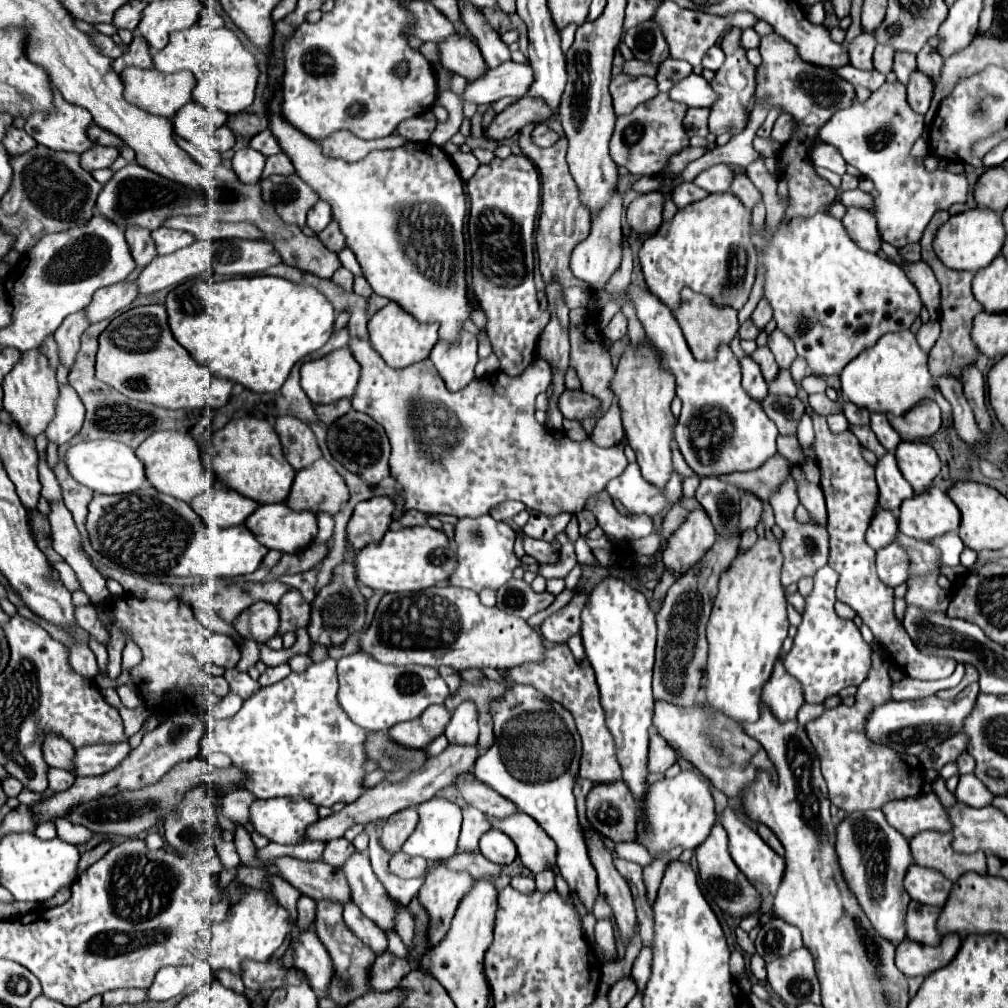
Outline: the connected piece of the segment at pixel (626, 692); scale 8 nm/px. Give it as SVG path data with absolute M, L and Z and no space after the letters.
M604 577L590 591L588 603L582 613L582 643L586 649L586 659L596 673L596 681L600 687L600 703L604 705L606 723L612 731L616 743L618 763L622 765L622 779L628 789L636 795L636 799L644 799L644 791L648 791L648 735L652 727L652 667L654 667L654 647L656 647L656 619L654 611L648 605L648 599L640 589L634 589L626 581L618 577Z

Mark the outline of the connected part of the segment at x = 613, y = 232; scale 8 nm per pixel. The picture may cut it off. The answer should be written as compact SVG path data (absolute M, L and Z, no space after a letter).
M618 193L612 197L612 203L608 203L608 207L604 207L604 211L600 211L600 215L592 215L592 231L590 231L588 239L578 243L576 249L572 251L572 259L570 259L572 273L578 279L590 283L590 287L594 291L604 289L606 281L620 267L620 259L622 259L622 249L620 249L622 225L620 225L620 221L622 221L622 197Z

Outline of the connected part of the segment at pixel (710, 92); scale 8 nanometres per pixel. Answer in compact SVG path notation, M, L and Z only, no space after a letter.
M688 75L676 87L672 87L670 97L678 103L686 103L688 107L712 107L712 103L718 99L710 83L702 75Z

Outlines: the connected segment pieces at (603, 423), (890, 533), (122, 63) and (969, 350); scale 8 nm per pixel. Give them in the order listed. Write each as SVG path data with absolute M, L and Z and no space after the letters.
M614 401L612 407L602 415L602 419L596 421L596 427L594 427L590 439L592 439L592 443L596 443L600 447L612 447L612 445L620 443L622 437L624 437L624 427L622 427L622 419L620 419L620 407Z
M882 509L882 511L872 519L872 523L870 523L868 531L866 531L866 543L868 543L874 551L886 547L888 543L894 541L896 527L898 527L898 521L896 521L894 513Z
M134 33L134 39L128 45L128 51L112 61L112 69L116 73L122 73L122 69L126 69L126 67L140 67L140 69L152 67L148 43L144 41L144 37L140 33Z
M946 211L936 213L934 221L924 229L924 235L922 235L922 239L920 239L920 245L922 245L922 261L926 261L926 263L932 267L932 271L934 271L934 275L936 275L940 287L942 287L942 319L940 319L942 333L940 333L940 337L938 337L936 345L932 347L930 359L928 359L930 373L934 375L934 379L938 379L940 375L958 375L958 377L960 377L962 367L968 365L968 363L972 363L974 359L978 359L978 349L974 347L974 343L972 343L972 339L970 339L970 329L972 329L972 319L974 319L974 315L982 311L982 305L974 299L972 289L970 289L970 285L972 285L972 273L948 269L948 267L936 257L936 253L934 253L934 249L932 249L934 233L938 231L940 223L944 223L946 219L948 219L948 213L946 213Z

